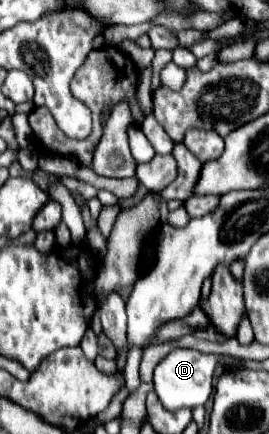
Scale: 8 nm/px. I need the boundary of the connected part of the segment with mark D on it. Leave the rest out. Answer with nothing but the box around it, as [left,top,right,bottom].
[154,348,238,410]

